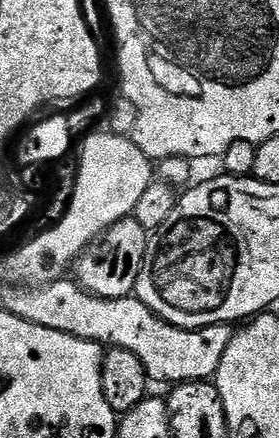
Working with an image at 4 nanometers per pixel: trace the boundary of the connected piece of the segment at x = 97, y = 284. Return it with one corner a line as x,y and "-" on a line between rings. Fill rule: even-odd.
133,217
116,221
78,256
76,282
84,290
105,299
133,296
138,286
140,269
144,265
147,238
148,232
144,229
144,225
140,225
140,221
136,221

